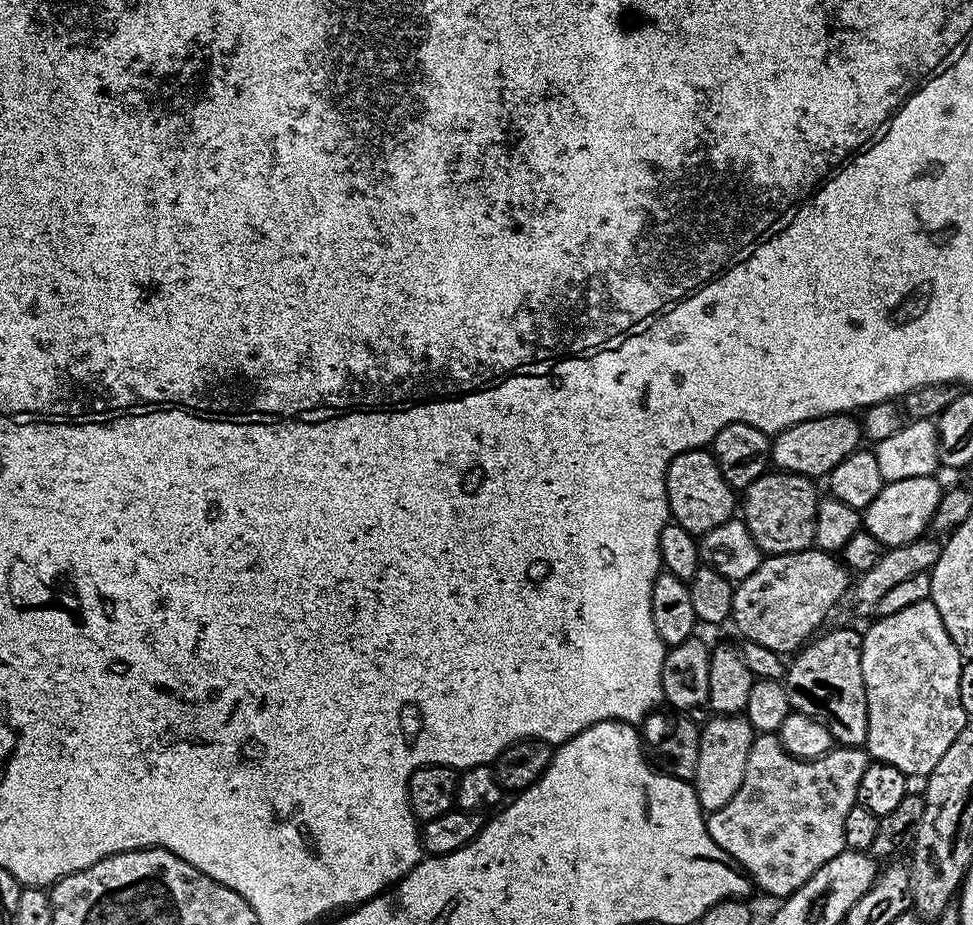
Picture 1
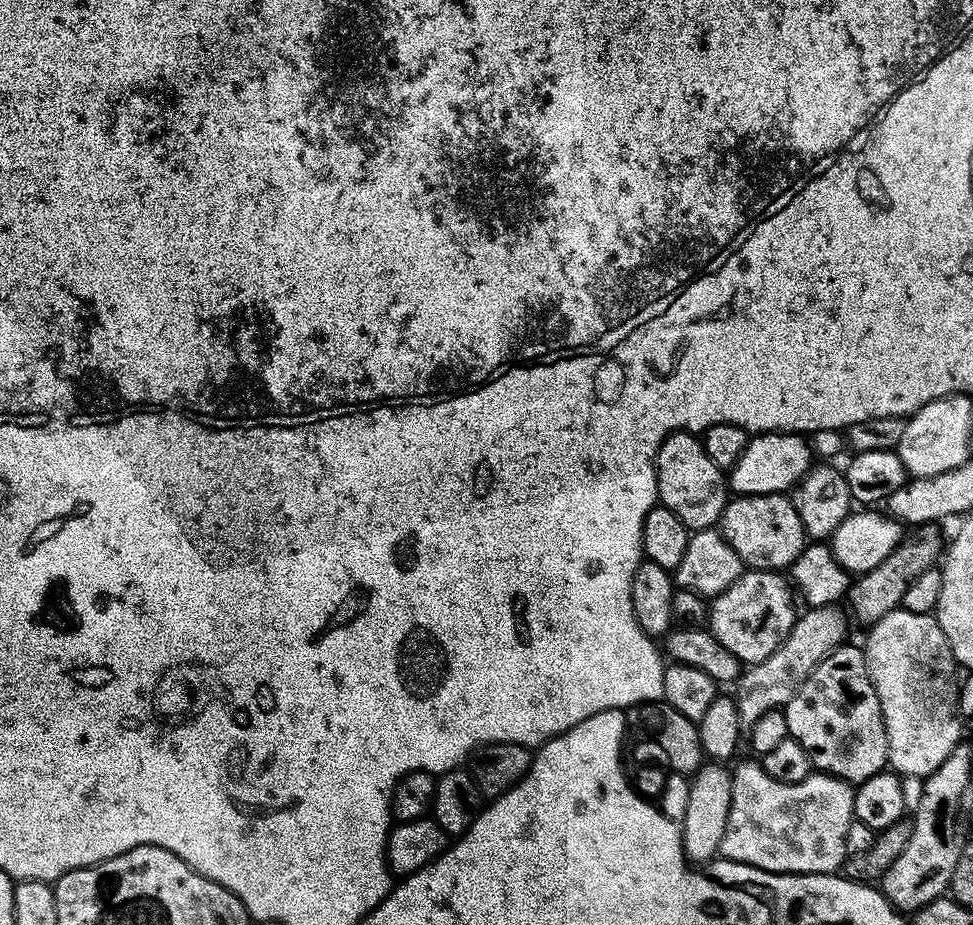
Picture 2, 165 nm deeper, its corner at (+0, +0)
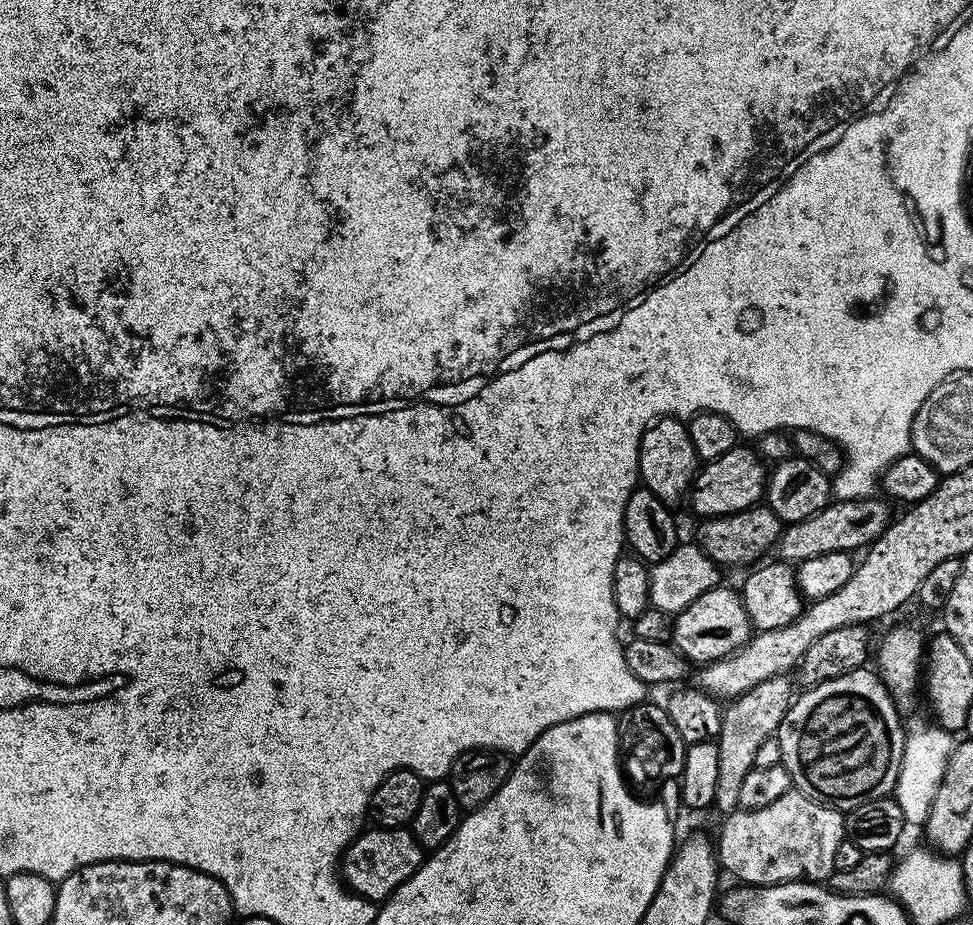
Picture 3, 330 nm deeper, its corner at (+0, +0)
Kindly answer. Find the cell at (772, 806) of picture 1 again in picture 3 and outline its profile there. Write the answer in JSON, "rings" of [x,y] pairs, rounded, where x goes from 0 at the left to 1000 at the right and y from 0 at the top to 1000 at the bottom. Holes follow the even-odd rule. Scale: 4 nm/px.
{"rings":[[[820,855],[804,858],[791,871],[782,874],[761,874],[747,879],[743,883],[744,892],[738,904],[738,934],[765,958],[784,958],[787,956],[807,956],[810,951],[828,951],[847,954],[859,942],[857,923],[867,909],[868,879],[862,874],[852,874],[850,869],[842,869],[828,858]]]}

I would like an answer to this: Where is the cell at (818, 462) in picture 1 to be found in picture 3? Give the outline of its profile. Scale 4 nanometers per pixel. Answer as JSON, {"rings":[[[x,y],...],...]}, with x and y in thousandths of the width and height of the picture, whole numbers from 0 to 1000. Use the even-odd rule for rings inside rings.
{"rings":[[[754,483],[750,491],[742,491],[742,495],[727,498],[716,509],[709,529],[709,542],[711,541],[711,549],[716,554],[716,559],[749,558],[768,549],[778,548],[786,539],[786,498],[772,483],[769,484]]]}

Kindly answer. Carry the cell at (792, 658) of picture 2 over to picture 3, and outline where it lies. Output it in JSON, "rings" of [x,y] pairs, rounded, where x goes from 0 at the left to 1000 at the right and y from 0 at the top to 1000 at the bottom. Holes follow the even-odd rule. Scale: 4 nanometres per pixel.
{"rings":[[[809,730],[787,733],[787,737],[779,737],[775,746],[757,752],[744,765],[742,789],[735,801],[738,806],[738,854],[734,874],[740,880],[755,878],[761,874],[758,858],[763,844],[777,829],[783,802],[794,799],[801,792],[804,776],[808,776],[810,764],[816,756],[814,739],[810,734]]]}

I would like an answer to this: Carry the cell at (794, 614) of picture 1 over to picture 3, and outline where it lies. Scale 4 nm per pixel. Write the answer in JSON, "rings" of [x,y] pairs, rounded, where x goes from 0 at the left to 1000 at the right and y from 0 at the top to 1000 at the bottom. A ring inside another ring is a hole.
{"rings":[[[744,635],[726,638],[726,642],[721,642],[721,646],[713,646],[713,651],[705,655],[705,659],[694,663],[690,695],[712,719],[723,720],[731,718],[733,714],[741,714],[744,709],[751,709],[769,695],[774,686],[775,680],[769,671],[760,639],[755,635]]]}

